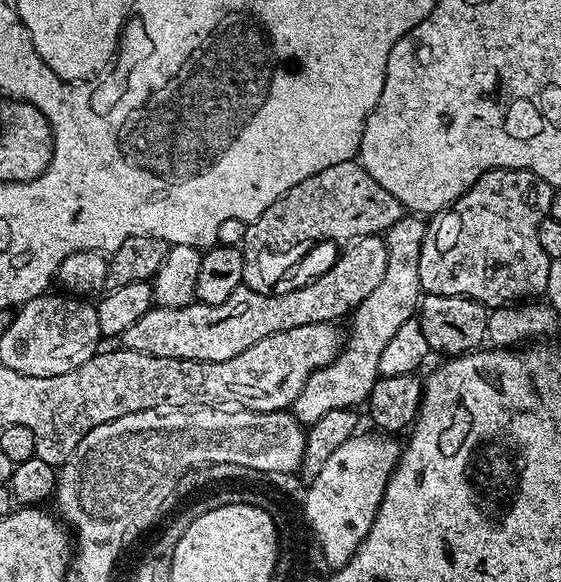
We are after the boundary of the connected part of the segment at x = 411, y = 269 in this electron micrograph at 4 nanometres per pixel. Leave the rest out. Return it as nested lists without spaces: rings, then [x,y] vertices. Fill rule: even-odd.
[[[406,214],[388,229],[384,236],[388,257],[382,282],[378,282],[378,287],[351,312],[347,321],[348,332],[346,328],[346,339],[340,353],[329,364],[316,368],[314,374],[310,374],[306,386],[302,386],[298,398],[292,403],[290,411],[301,424],[307,426],[318,422],[318,418],[322,418],[322,414],[330,410],[355,409],[356,404],[363,405],[374,382],[380,379],[378,358],[382,358],[382,349],[388,345],[390,338],[394,338],[394,333],[400,329],[402,322],[417,315],[422,299],[418,258],[426,224],[420,220],[423,219],[419,215]]]

